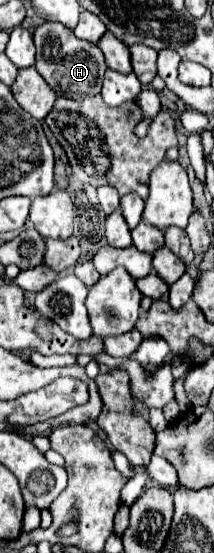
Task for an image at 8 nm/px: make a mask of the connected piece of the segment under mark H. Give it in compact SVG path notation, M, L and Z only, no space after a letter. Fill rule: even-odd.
M45 21L43 25L39 25L33 33L33 39L37 47L35 69L57 95L69 99L85 99L101 91L105 61L101 49L95 43L77 39L71 29L65 29L65 25L55 21Z

